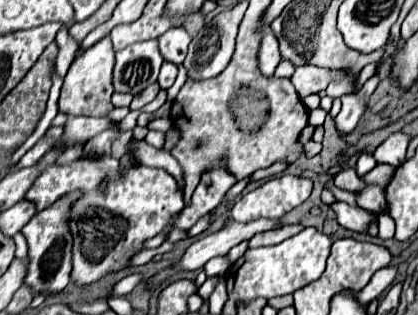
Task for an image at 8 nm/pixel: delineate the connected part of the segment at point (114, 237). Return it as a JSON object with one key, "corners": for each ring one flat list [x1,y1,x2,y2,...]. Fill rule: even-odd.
{"corners":[[112,156,78,158,68,166,50,164,40,172,24,200,36,204,40,212,74,190,80,192,80,198,70,210,70,232,74,238,72,282,76,286,90,286,106,274,128,268,132,256,142,250,144,242,162,232,172,214,184,208,182,192,178,192,176,180,166,170,142,164,120,170,120,160],[102,182,106,182,104,190,100,190]]}

